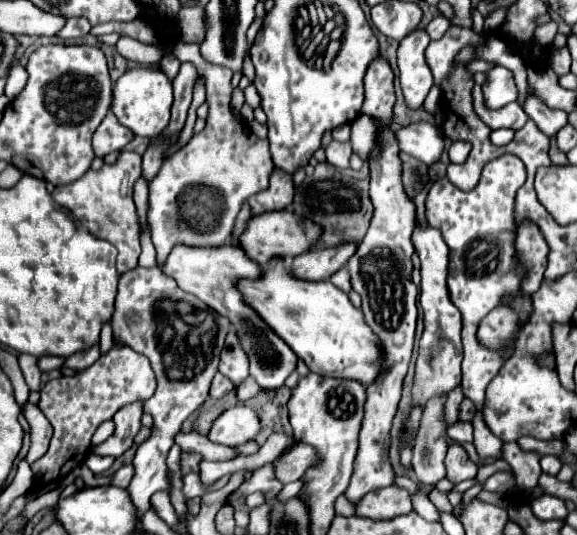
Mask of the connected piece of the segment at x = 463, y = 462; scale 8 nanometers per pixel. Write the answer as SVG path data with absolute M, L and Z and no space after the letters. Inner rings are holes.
M454 444L454 446L448 448L444 464L446 464L446 478L452 484L458 484L462 480L470 480L478 472L478 466L474 462L470 462L466 450L460 448L458 444Z

